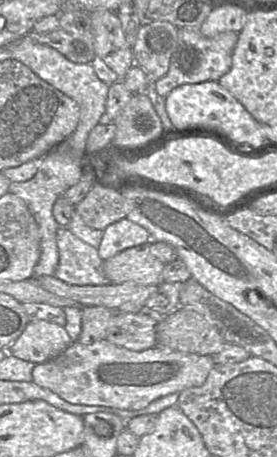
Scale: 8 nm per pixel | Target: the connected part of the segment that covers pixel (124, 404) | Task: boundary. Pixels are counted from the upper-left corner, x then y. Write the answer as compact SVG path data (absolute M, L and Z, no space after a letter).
M104 339L90 345L72 342L56 358L36 364L32 376L35 384L72 404L140 410L161 397L202 386L214 367L212 356L176 352L163 347L137 352Z

